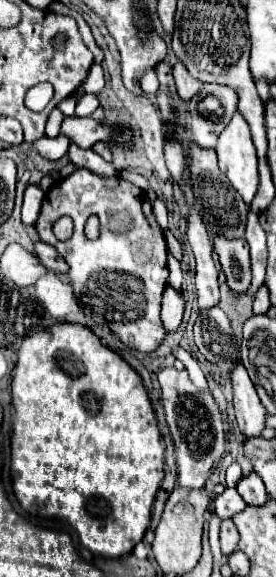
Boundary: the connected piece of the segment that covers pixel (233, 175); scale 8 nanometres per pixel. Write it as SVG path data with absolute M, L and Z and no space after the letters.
M235 112L227 128L219 134L215 150L221 172L229 178L239 196L247 204L251 204L259 184L257 152L251 140L249 126L239 112Z

